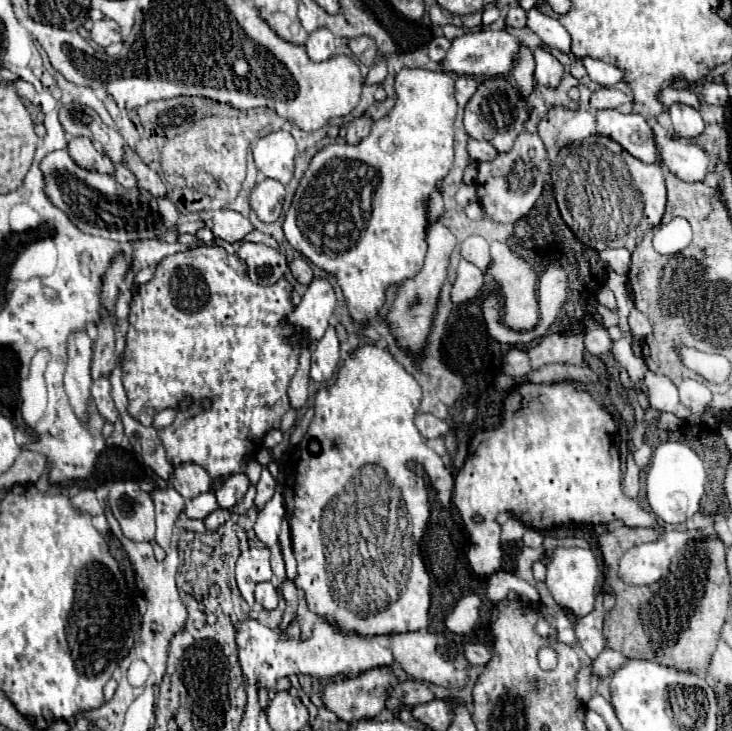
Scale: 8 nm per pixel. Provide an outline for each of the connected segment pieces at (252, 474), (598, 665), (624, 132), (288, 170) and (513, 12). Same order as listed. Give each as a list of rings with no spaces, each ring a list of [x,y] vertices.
[[[250,459],[248,465],[246,465],[246,469],[244,469],[244,473],[248,475],[248,479],[250,479],[252,485],[258,483],[258,479],[260,479],[260,471],[262,471],[262,465],[260,465],[256,459]]]
[[[606,649],[592,661],[590,669],[592,669],[592,675],[600,679],[600,677],[606,677],[606,675],[612,675],[624,663],[626,663],[626,657],[622,653]]]
[[[614,109],[596,113],[596,133],[614,139],[630,155],[644,163],[658,163],[658,149],[648,121],[638,113],[620,113]]]
[[[274,131],[260,137],[254,145],[254,161],[266,177],[288,185],[294,173],[296,141],[288,131]]]
[[[520,5],[512,7],[512,9],[508,11],[506,25],[508,25],[508,27],[524,27],[524,25],[526,25],[526,11],[524,11]]]

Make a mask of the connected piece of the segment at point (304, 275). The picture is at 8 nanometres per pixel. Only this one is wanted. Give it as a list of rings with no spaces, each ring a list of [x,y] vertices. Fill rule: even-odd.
[[[294,259],[292,263],[290,263],[290,271],[292,271],[292,275],[296,277],[296,281],[300,281],[300,283],[304,283],[304,285],[308,285],[314,277],[312,277],[312,267],[308,265],[308,261],[304,261],[304,259]]]

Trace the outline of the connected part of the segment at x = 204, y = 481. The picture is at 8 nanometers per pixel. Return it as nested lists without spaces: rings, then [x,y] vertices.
[[[184,463],[174,467],[170,479],[172,487],[188,501],[200,493],[206,493],[212,489],[212,479],[210,475],[196,463]]]

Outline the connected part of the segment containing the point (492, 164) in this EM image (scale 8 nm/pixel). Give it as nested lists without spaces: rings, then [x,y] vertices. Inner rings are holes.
[[[520,133],[514,147],[506,153],[498,153],[494,161],[480,163],[478,175],[474,179],[478,201],[492,221],[498,223],[516,223],[520,217],[528,215],[534,203],[540,199],[544,191],[544,173],[550,171],[550,161],[544,149],[542,139],[536,133]],[[518,161],[518,175],[512,173],[514,163]]]

